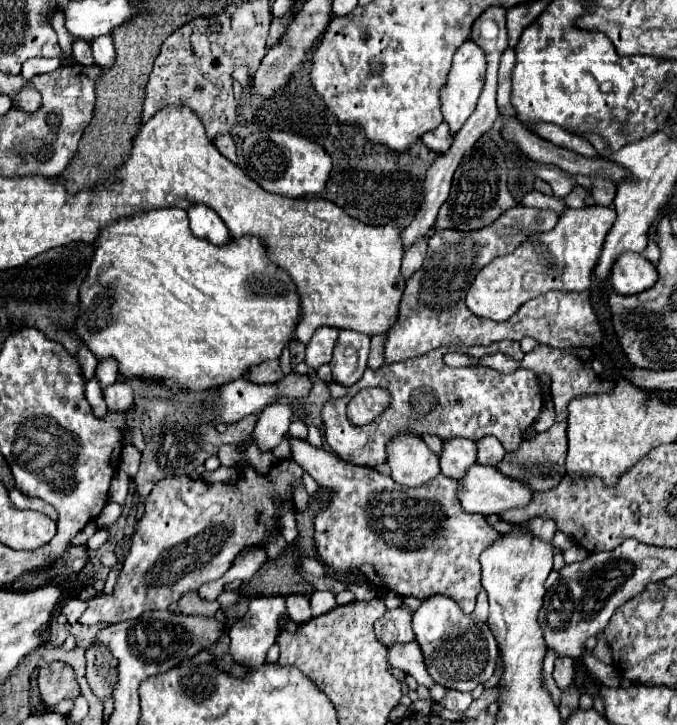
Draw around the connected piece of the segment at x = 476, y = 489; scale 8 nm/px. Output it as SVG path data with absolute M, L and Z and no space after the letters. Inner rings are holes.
M472 465L462 479L458 479L456 497L464 513L500 513L512 507L530 503L532 491L524 483L516 483L494 471L496 467Z

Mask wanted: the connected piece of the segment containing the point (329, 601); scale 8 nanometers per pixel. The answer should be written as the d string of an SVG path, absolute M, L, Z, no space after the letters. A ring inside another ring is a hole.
M314 591L312 597L310 597L310 605L312 605L312 615L324 615L328 613L330 609L336 607L336 599L334 599L334 593L330 591Z

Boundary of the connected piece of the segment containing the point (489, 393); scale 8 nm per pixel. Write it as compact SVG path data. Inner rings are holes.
M506 339L506 341L486 345L486 347L484 345L438 347L416 359L384 365L378 371L366 369L362 379L348 389L346 397L332 399L324 405L324 411L322 411L324 439L334 449L334 453L340 459L354 465L378 467L386 463L386 441L392 439L396 433L404 433L404 431L412 431L418 435L432 433L432 435L438 435L440 439L464 437L470 441L478 441L486 435L494 435L504 445L506 451L514 451L520 445L524 429L536 421L543 407L544 398L536 373L520 367L518 371L504 375L482 365L452 369L444 365L442 361L446 351L460 351L474 359L482 359L484 355L490 355L496 351L502 351L516 361L522 361L524 357L520 343ZM364 387L388 389L390 407L372 423L356 427L346 417L346 405L348 405L348 399L354 397Z

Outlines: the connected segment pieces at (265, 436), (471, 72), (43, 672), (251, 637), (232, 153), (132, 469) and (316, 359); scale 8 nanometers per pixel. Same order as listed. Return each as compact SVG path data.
M284 403L270 405L268 409L262 411L254 433L252 433L252 443L262 451L272 451L288 433L288 427L292 423L294 409Z
M466 41L462 43L452 59L452 67L448 73L448 79L444 83L444 87L440 89L440 101L442 101L442 115L444 115L444 123L448 123L452 135L456 135L460 131L460 127L466 123L466 119L472 115L476 101L480 97L482 85L484 85L484 67L486 67L486 59L484 59L484 51L480 51L480 47L476 47L476 43Z
M60 661L44 663L40 667L38 687L40 687L40 697L48 709L64 699L76 699L80 695L74 671Z
M282 595L254 597L250 601L248 613L230 627L230 653L232 653L232 657L238 663L248 665L252 669L256 669L260 663L264 663L266 651L272 647L272 643L276 641L276 637L280 633L280 619L284 615L286 615L286 597L282 597Z
M218 135L218 137L214 139L214 145L218 147L218 151L220 151L226 159L236 161L236 143L234 143L234 139L232 139L230 135Z
M124 447L122 459L120 459L120 471L128 473L134 479L138 473L138 467L140 467L140 451L136 447Z
M320 327L312 335L310 343L306 345L306 363L312 369L318 369L320 365L330 363L332 359L332 349L338 339L338 329L336 327Z

